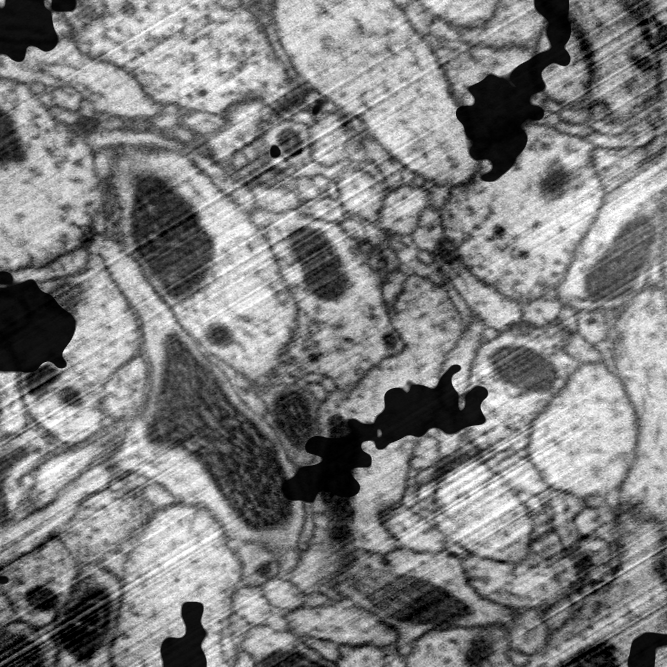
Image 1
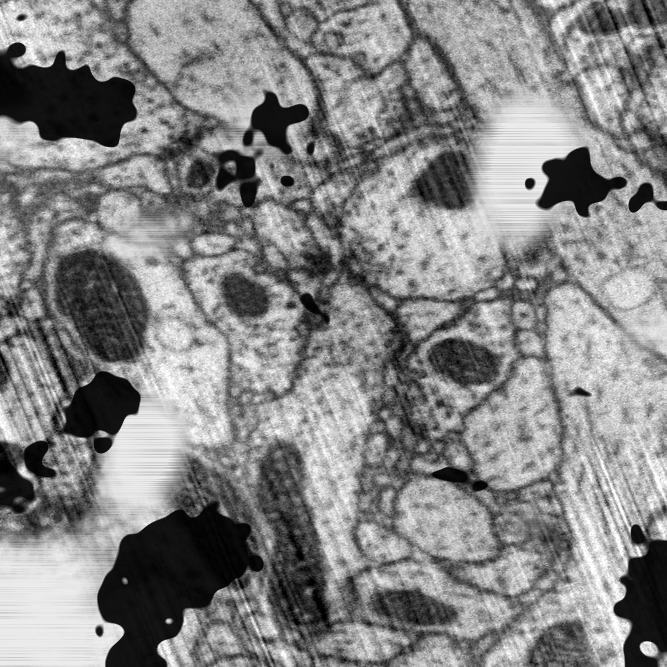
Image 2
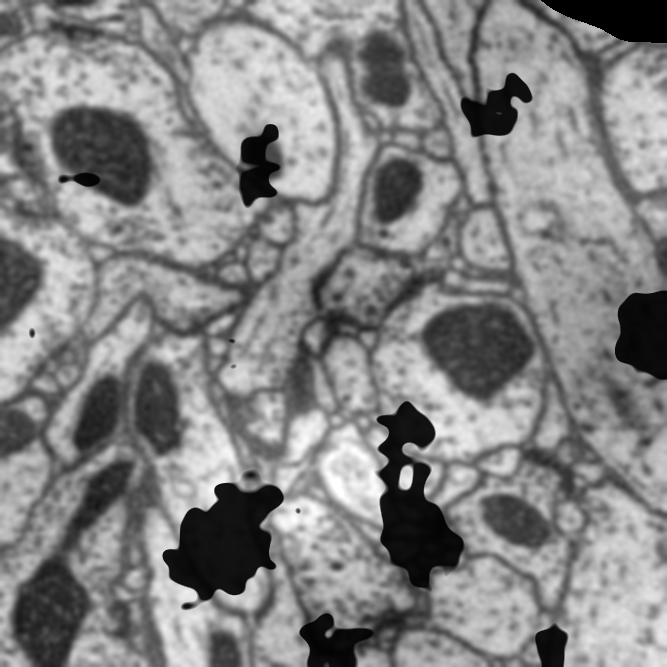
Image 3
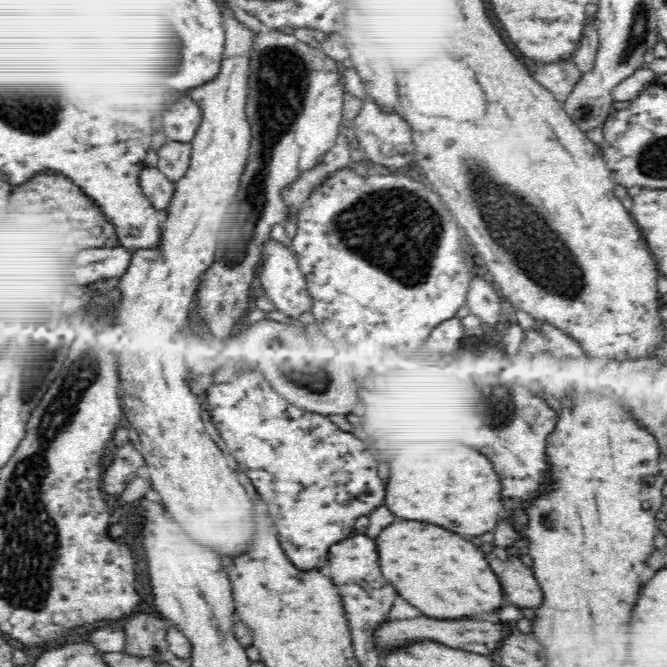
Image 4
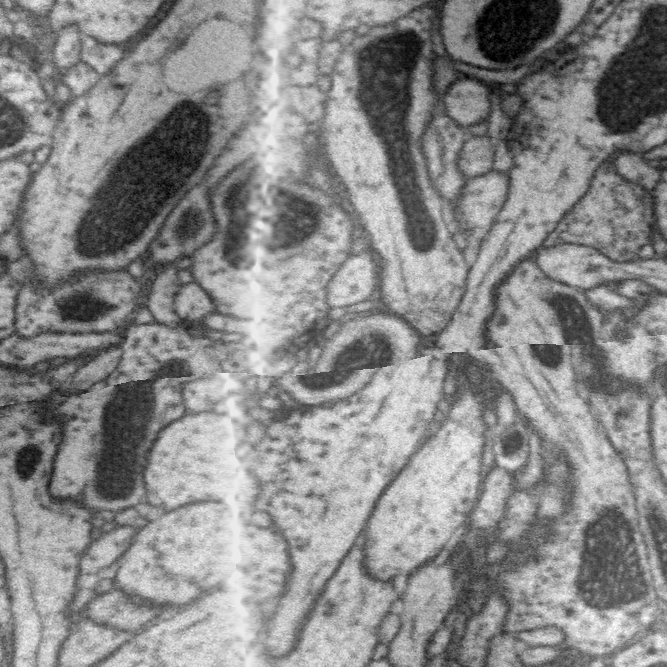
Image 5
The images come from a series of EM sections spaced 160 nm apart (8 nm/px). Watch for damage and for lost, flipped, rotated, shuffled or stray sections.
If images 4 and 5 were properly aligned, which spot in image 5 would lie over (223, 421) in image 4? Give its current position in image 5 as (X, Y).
(414, 416)

